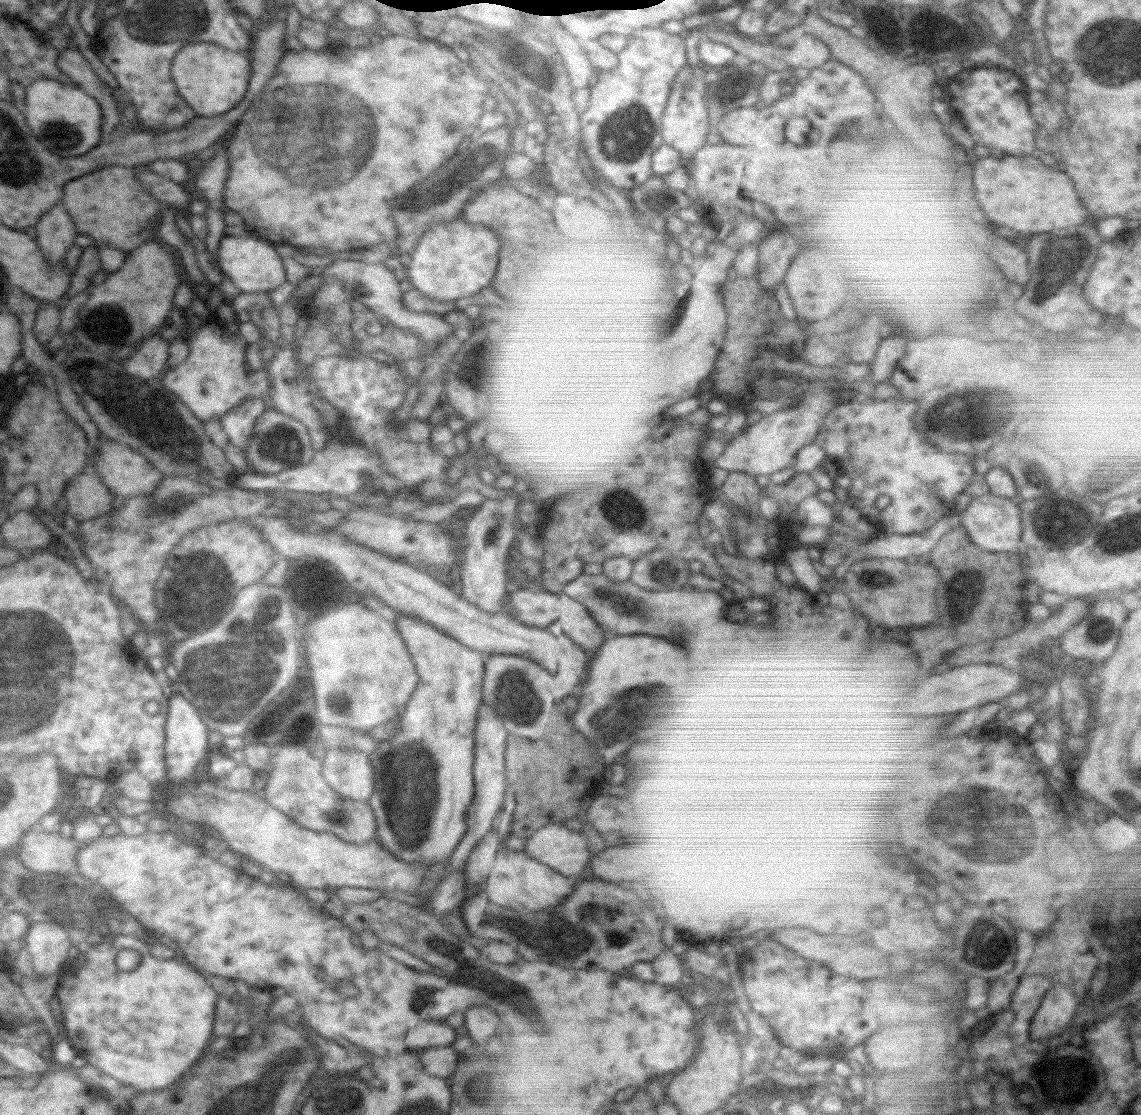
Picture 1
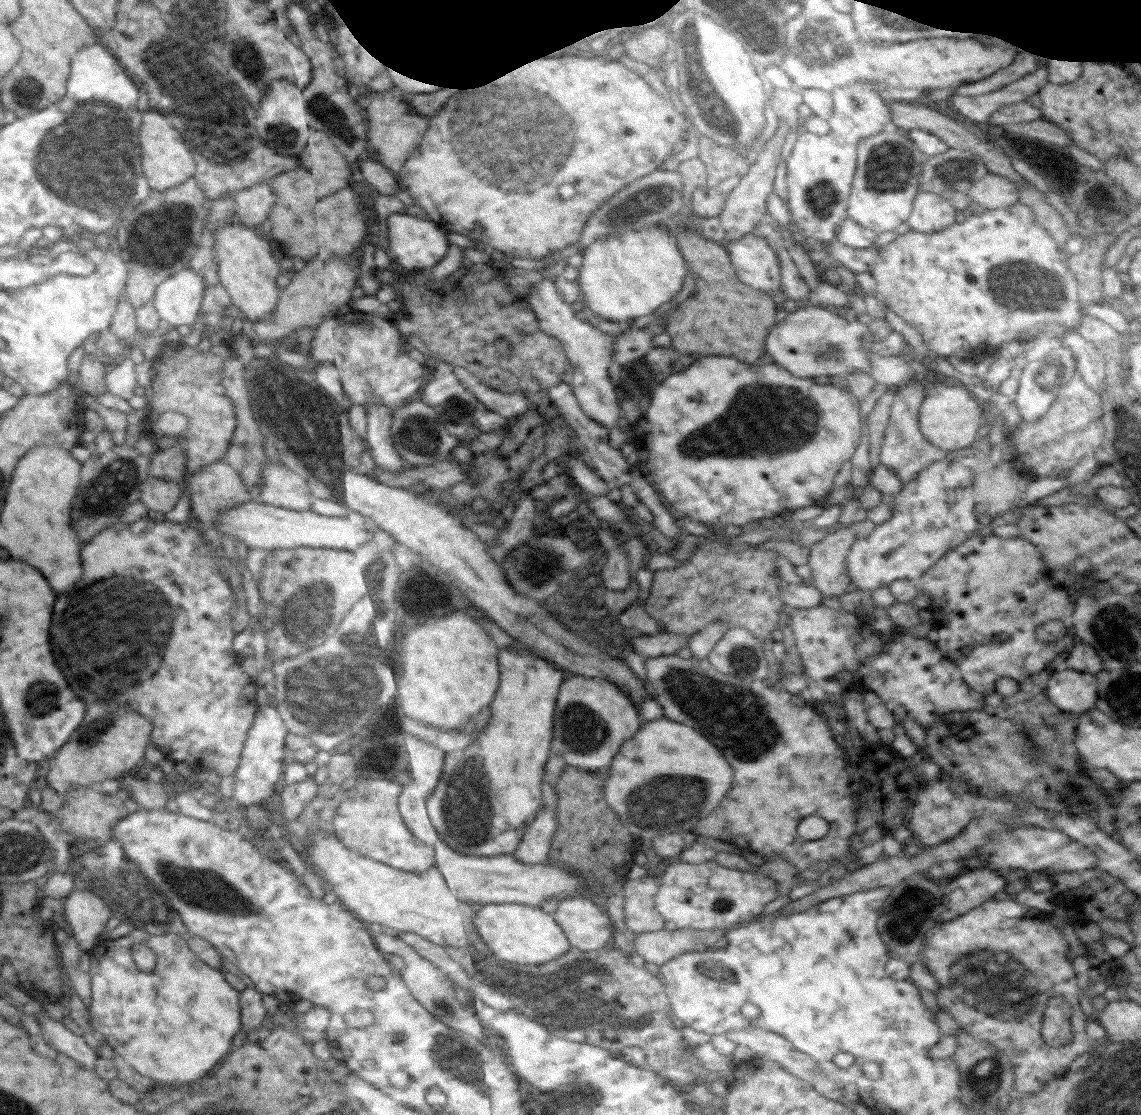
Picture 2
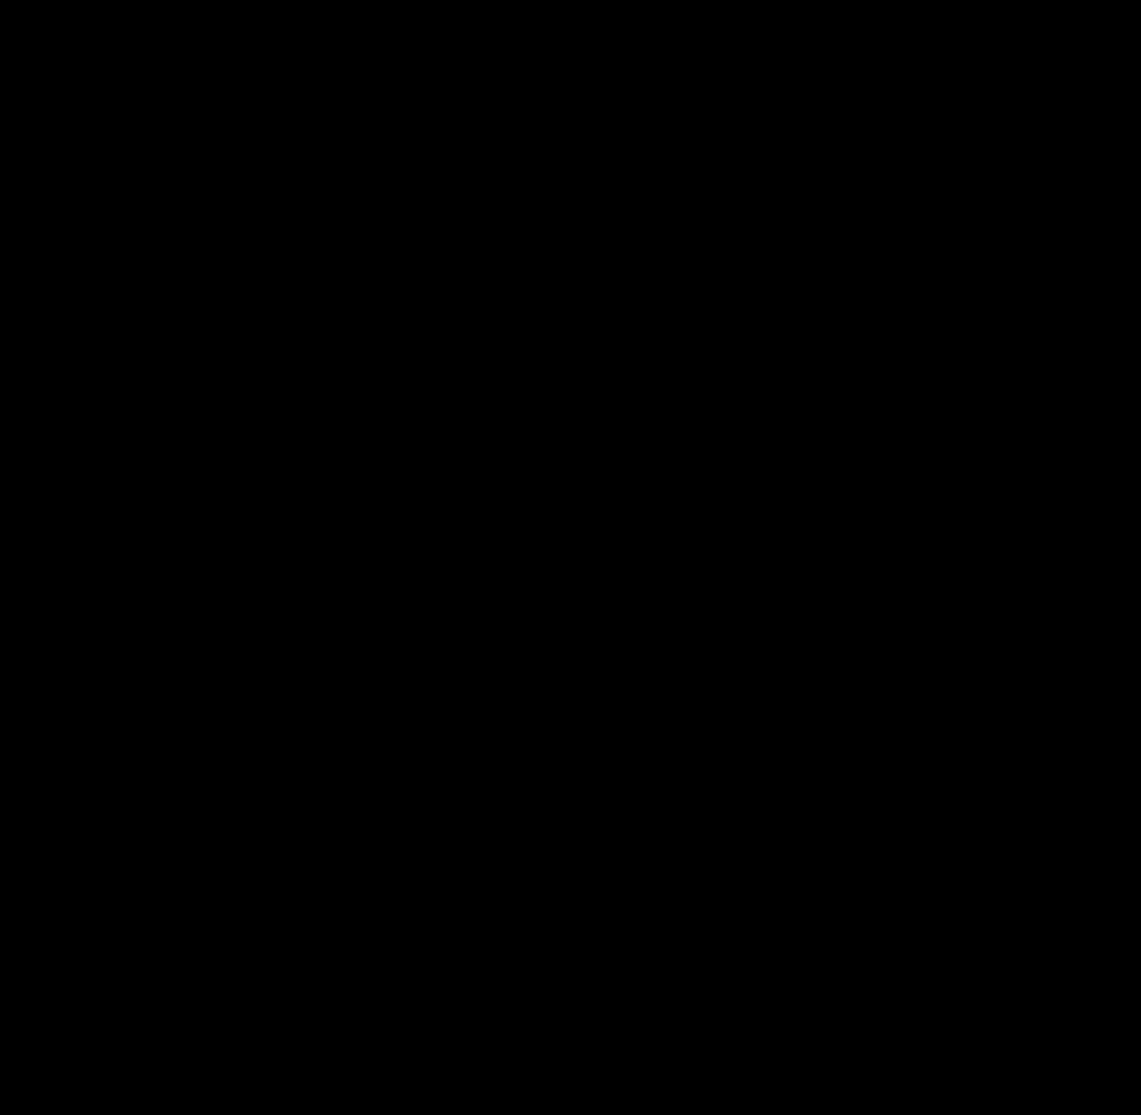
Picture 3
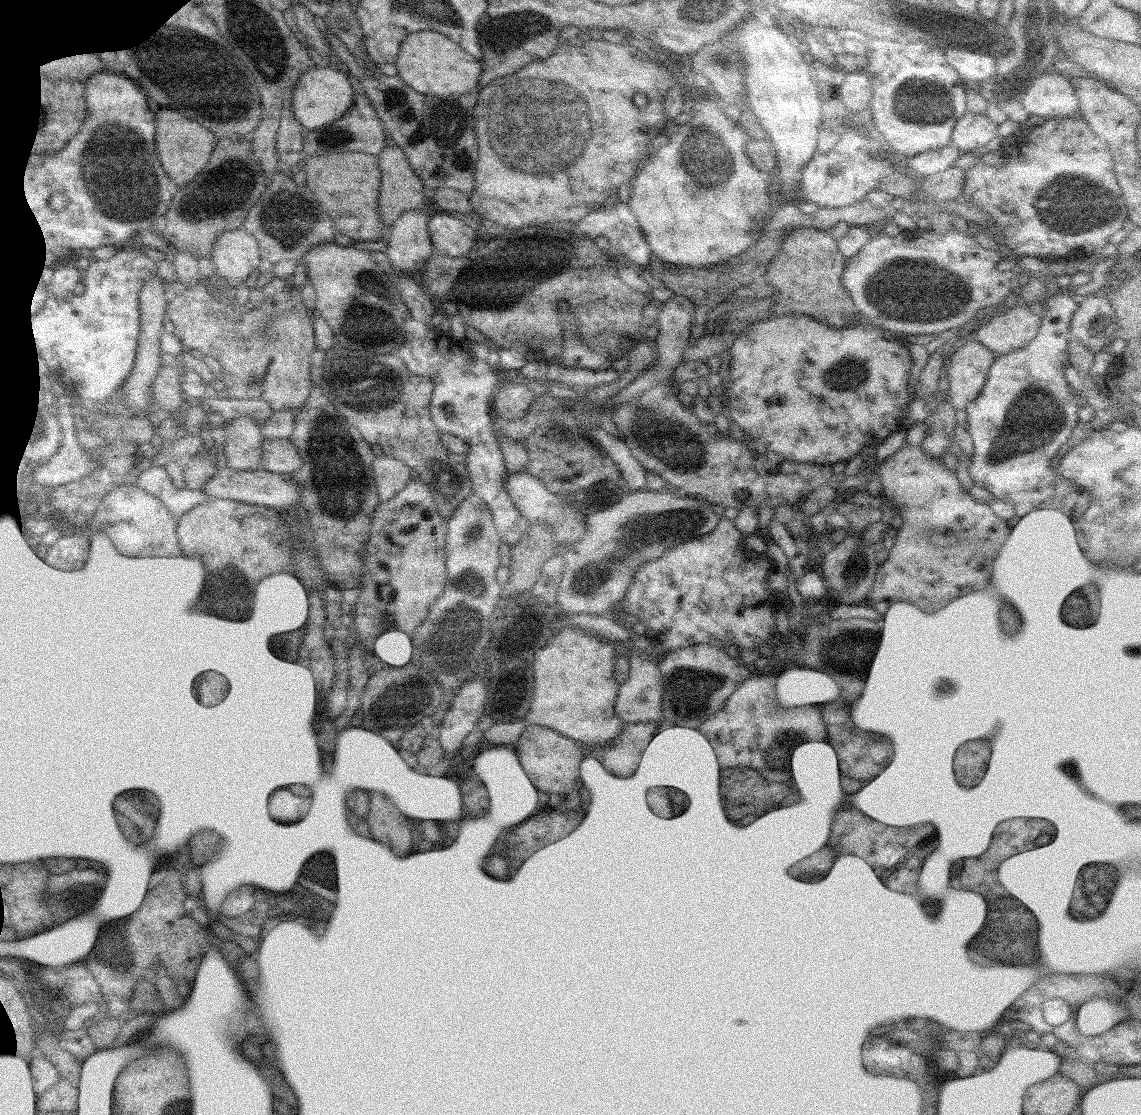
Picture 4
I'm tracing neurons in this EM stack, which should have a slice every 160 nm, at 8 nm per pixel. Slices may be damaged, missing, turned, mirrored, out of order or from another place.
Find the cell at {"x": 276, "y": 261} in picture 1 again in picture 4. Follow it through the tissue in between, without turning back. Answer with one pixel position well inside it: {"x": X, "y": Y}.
{"x": 454, "y": 238}

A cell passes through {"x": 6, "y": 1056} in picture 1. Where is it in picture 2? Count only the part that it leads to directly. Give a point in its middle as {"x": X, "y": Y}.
{"x": 67, "y": 1044}

